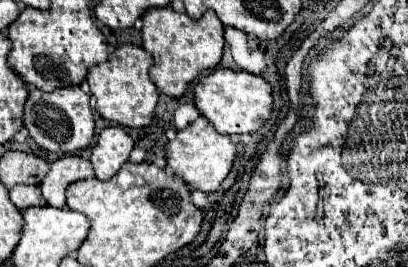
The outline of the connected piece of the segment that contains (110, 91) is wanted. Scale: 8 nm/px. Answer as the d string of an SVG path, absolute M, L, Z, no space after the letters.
M122 44L110 54L106 62L90 66L86 82L90 84L90 92L96 98L96 112L102 118L112 120L120 126L130 126L130 128L148 126L158 102L158 90L148 76L148 68L152 66L152 62L154 58L140 46Z

